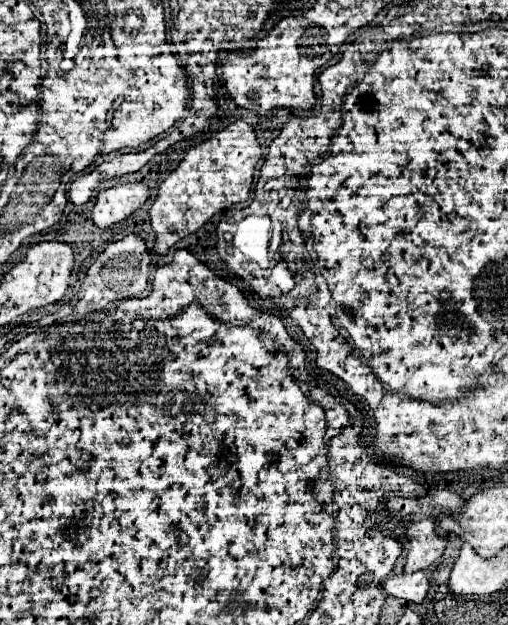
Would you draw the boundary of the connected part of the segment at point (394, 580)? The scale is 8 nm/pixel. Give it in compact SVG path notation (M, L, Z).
M417 571L411 575L403 573L403 575L389 577L383 583L383 589L393 597L399 597L399 599L405 599L411 603L421 603L429 591L429 581L423 571Z

